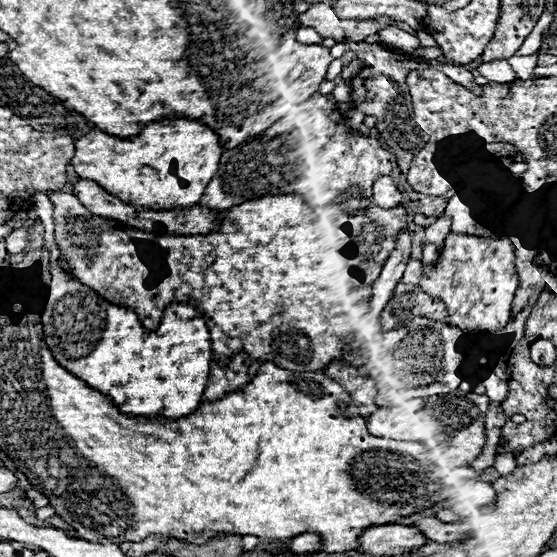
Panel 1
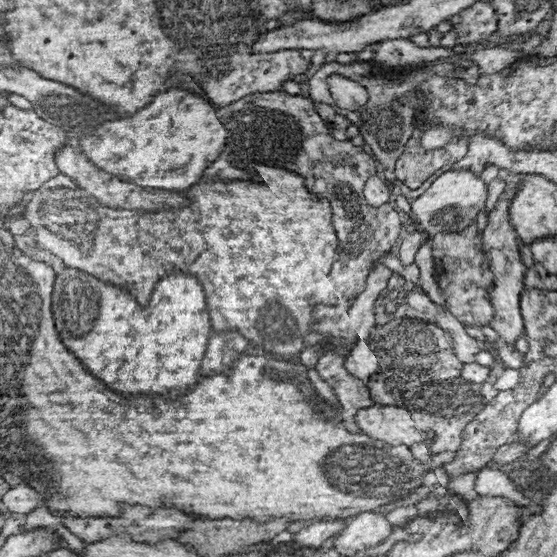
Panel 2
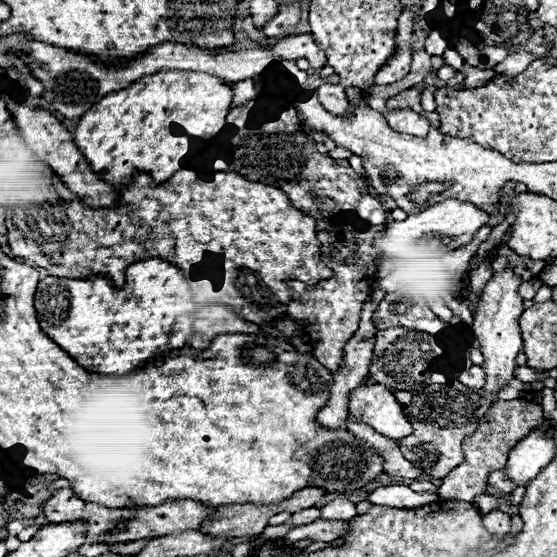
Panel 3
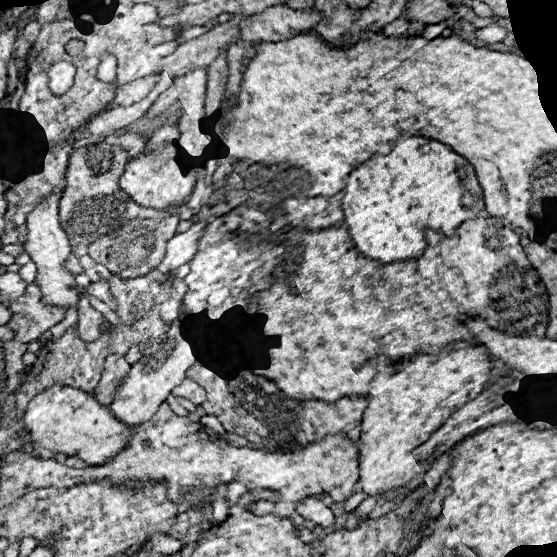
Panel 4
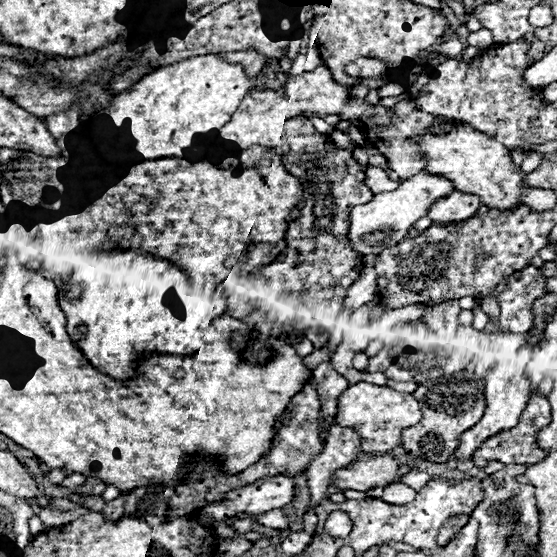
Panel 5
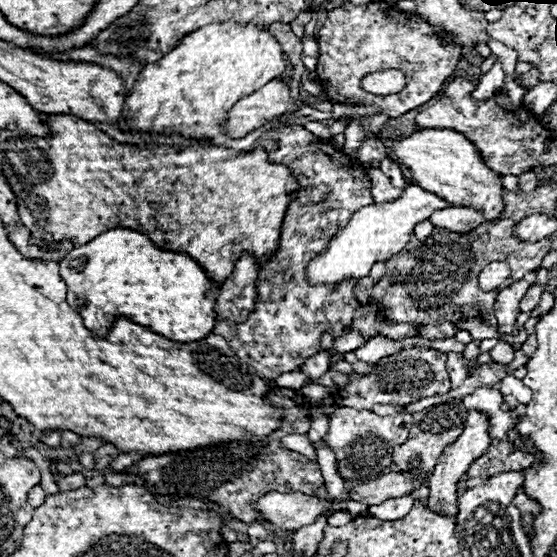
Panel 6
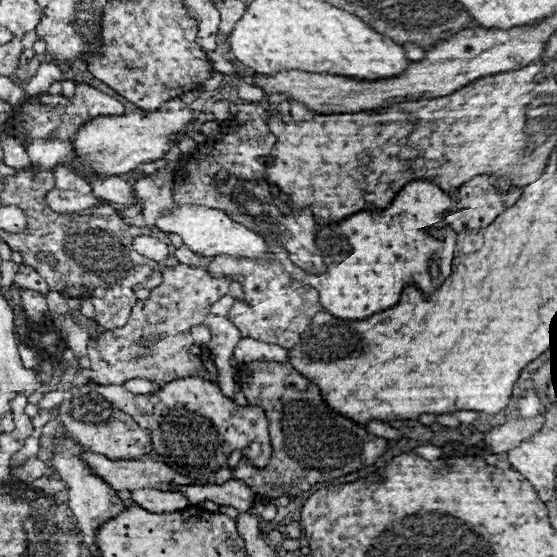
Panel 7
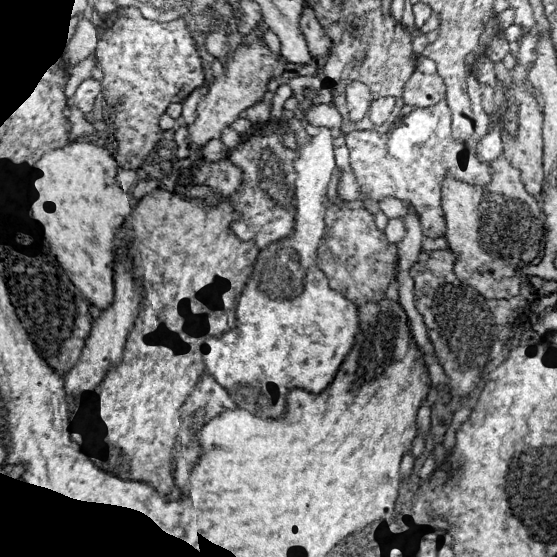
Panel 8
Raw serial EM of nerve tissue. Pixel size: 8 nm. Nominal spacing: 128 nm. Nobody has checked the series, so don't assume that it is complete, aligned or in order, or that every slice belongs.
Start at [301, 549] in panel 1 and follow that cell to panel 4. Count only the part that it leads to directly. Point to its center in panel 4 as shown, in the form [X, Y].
[132, 92]

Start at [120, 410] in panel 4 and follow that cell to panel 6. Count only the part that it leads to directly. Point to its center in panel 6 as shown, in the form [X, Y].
[376, 232]

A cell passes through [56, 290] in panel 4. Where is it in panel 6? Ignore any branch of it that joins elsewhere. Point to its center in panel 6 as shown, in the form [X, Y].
[458, 459]

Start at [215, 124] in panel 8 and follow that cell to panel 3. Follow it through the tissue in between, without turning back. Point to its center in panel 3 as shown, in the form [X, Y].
[542, 229]

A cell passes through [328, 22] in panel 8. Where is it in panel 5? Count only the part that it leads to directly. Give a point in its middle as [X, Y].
[440, 266]

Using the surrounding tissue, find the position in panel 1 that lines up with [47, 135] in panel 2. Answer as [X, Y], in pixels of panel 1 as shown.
[45, 142]

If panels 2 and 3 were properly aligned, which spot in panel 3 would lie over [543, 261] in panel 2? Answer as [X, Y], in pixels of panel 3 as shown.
[554, 285]

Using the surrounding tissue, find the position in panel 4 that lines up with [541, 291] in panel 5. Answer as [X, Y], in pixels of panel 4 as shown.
[28, 325]

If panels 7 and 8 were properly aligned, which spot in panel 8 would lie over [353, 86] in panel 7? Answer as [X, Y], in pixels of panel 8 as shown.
[128, 281]

